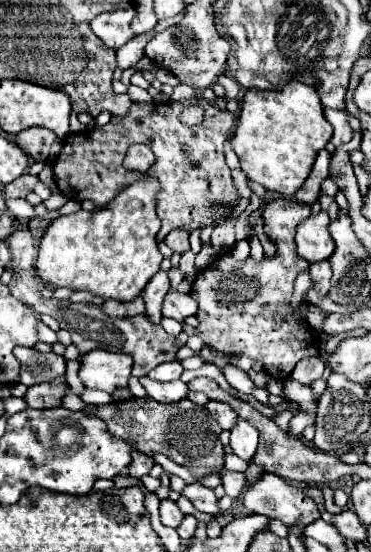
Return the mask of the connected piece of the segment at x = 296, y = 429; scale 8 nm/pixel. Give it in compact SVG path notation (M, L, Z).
M297 412L289 422L288 434L291 437L297 438L304 431L305 427L314 425L317 412L302 413Z

